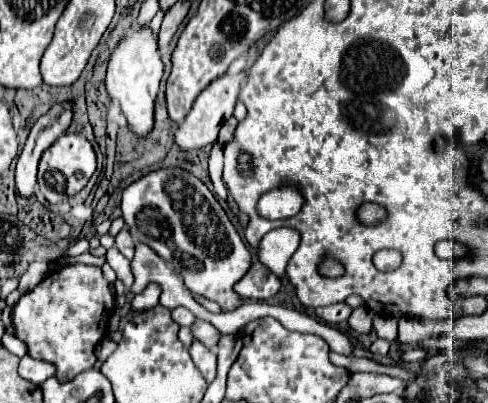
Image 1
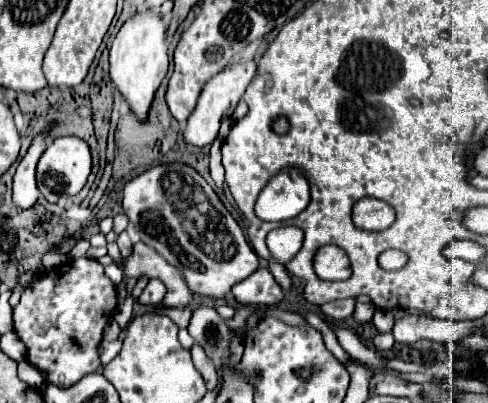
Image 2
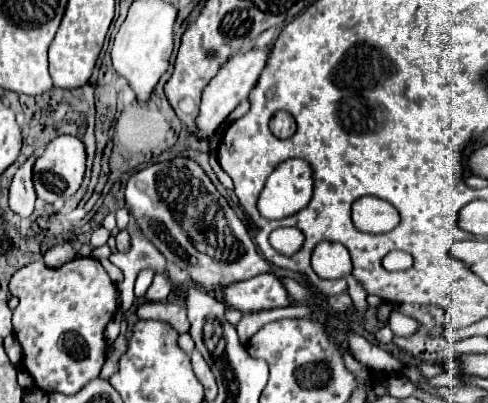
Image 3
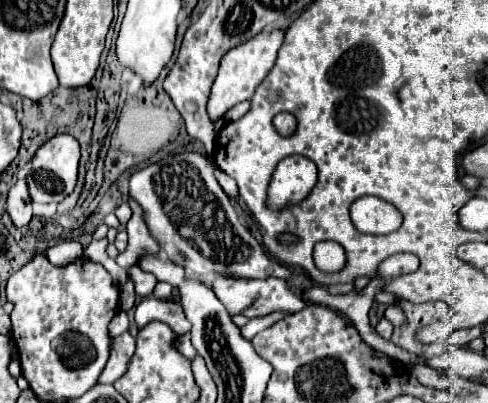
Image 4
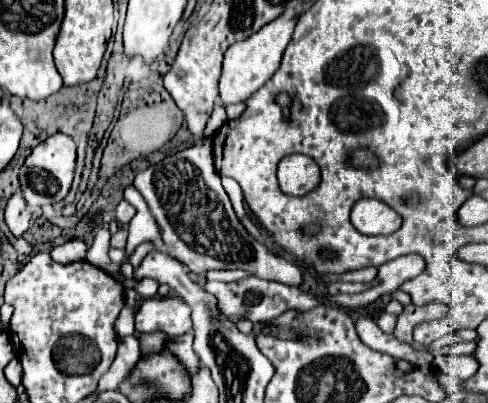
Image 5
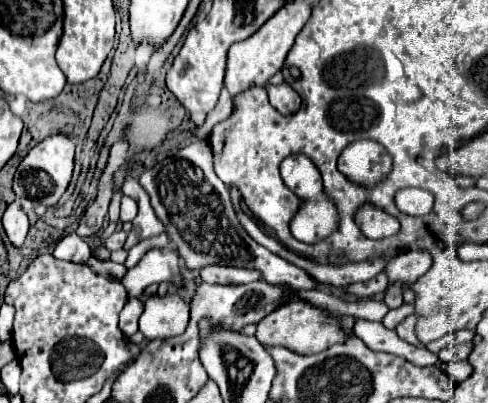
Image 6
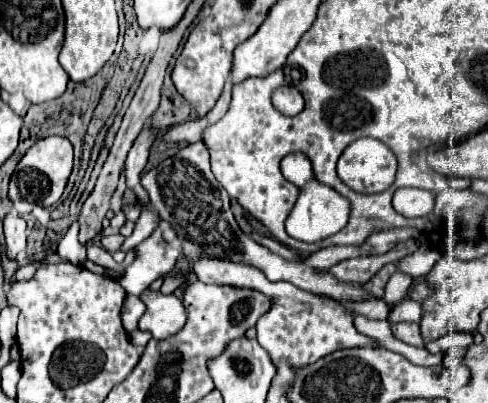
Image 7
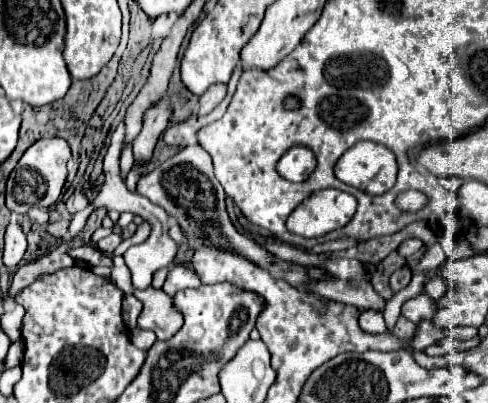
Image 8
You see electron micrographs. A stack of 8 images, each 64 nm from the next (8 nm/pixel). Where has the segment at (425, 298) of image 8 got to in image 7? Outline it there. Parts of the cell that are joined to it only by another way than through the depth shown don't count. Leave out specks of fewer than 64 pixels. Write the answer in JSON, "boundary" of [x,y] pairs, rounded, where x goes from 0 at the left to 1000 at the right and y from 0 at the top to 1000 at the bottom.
{"boundary":[[[828,744],[820,759],[807,764],[807,774],[799,779],[795,799],[861,799],[861,779],[865,779],[865,754],[852,744]]]}

